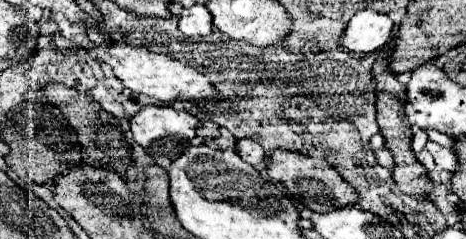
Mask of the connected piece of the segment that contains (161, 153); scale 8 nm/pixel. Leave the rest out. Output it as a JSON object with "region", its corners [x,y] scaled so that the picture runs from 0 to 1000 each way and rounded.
{"region":[[[313,439],[300,473],[279,498],[279,540],[288,590],[322,649],[322,657],[361,657],[382,665],[399,615],[408,615],[412,582],[421,573],[425,498],[399,464],[378,464],[361,439]]]}

